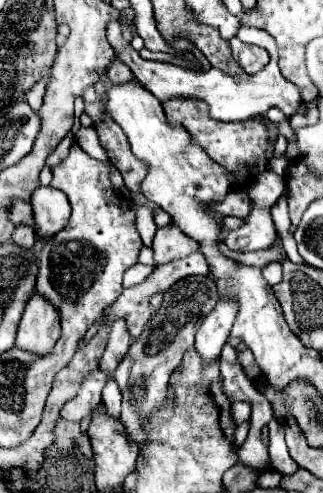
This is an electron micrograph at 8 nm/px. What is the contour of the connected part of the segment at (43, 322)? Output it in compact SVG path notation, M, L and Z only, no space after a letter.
M34 293L18 325L16 347L36 355L48 355L54 349L58 335L60 321L56 309L40 293Z

